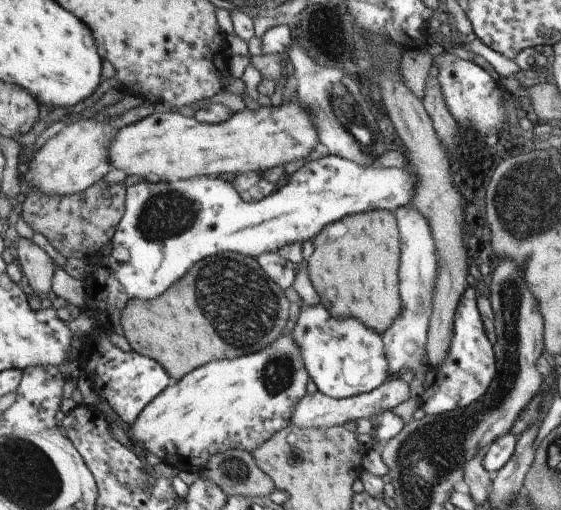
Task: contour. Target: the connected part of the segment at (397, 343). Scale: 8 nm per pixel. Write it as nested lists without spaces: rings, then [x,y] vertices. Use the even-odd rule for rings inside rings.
[[[403,205],[395,210],[397,228],[401,236],[401,258],[399,258],[399,300],[401,300],[401,312],[393,318],[393,322],[380,336],[385,362],[387,362],[387,374],[390,377],[400,372],[411,370],[413,380],[410,383],[410,394],[414,399],[423,394],[423,380],[425,380],[425,368],[421,362],[425,349],[426,333],[429,316],[431,316],[431,296],[433,284],[437,276],[437,258],[433,238],[429,232],[427,220],[411,205]]]

